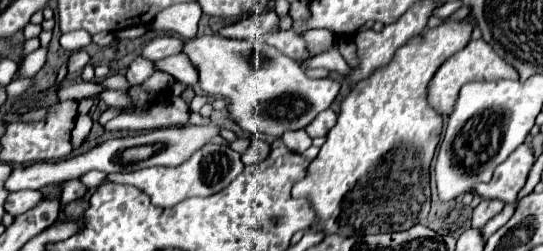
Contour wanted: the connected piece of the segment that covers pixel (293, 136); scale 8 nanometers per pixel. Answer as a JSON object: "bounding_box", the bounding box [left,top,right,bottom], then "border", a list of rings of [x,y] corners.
{"bounding_box":[282,130,312,152],"border":[[[296,130],[296,132],[286,132],[282,136],[282,140],[286,142],[286,146],[294,152],[304,152],[312,146],[312,138],[304,134],[304,130]]]}

